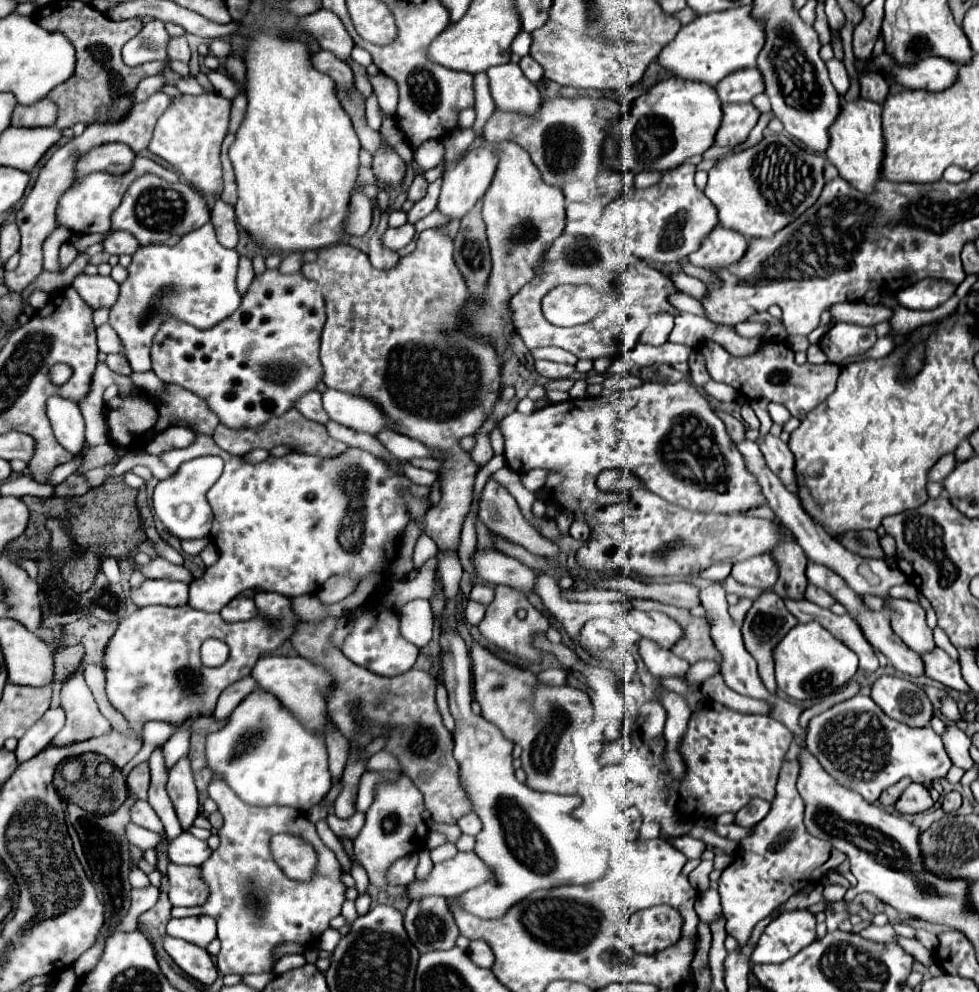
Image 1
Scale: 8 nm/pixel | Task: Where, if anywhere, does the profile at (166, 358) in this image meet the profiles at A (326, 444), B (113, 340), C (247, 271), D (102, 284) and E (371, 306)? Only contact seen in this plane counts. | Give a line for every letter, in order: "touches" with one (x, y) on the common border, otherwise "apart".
A: touches (256, 427)
B: apart
C: touches (249, 285)
D: apart
E: touches (325, 319)

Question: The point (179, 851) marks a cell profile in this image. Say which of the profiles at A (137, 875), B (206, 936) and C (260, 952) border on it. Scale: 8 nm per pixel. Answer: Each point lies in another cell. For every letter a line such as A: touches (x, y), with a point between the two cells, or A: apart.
A: apart
B: apart
C: touches (208, 858)

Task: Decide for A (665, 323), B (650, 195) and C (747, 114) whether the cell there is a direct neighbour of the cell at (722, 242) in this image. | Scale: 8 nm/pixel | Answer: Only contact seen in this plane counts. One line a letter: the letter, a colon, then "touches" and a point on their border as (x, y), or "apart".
A: apart
B: touches (702, 241)
C: apart

